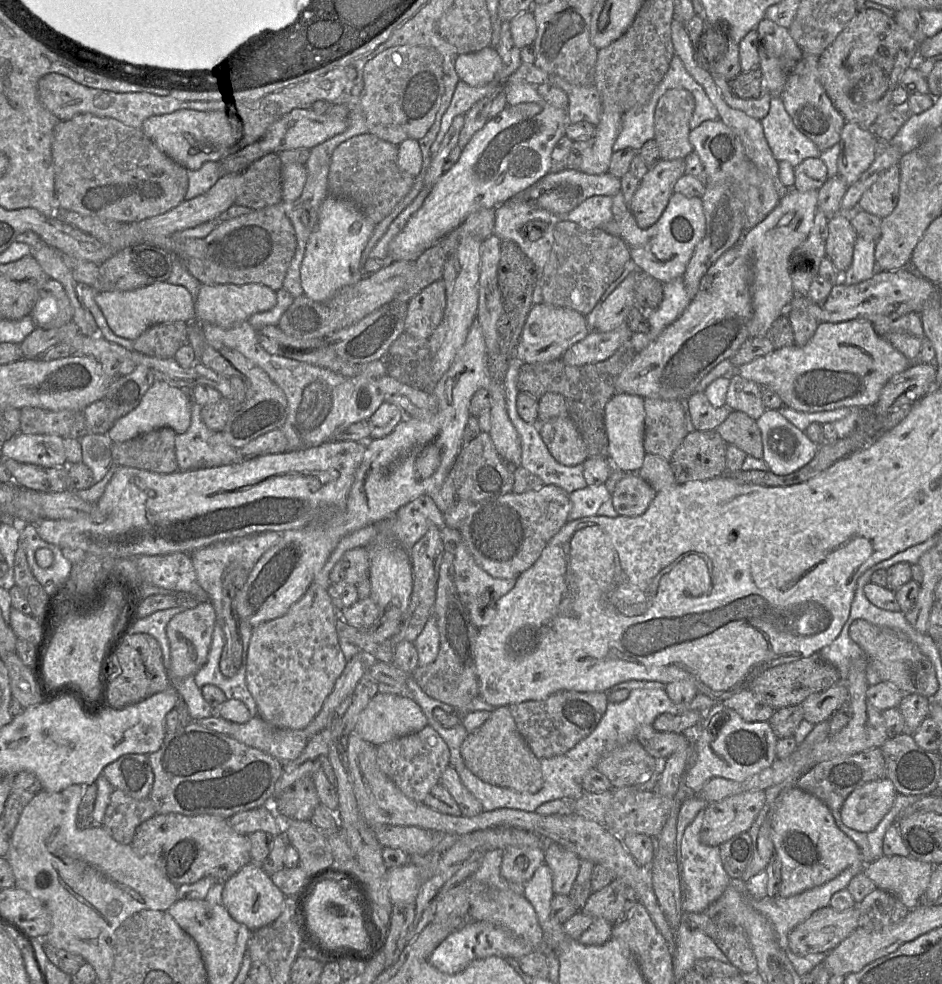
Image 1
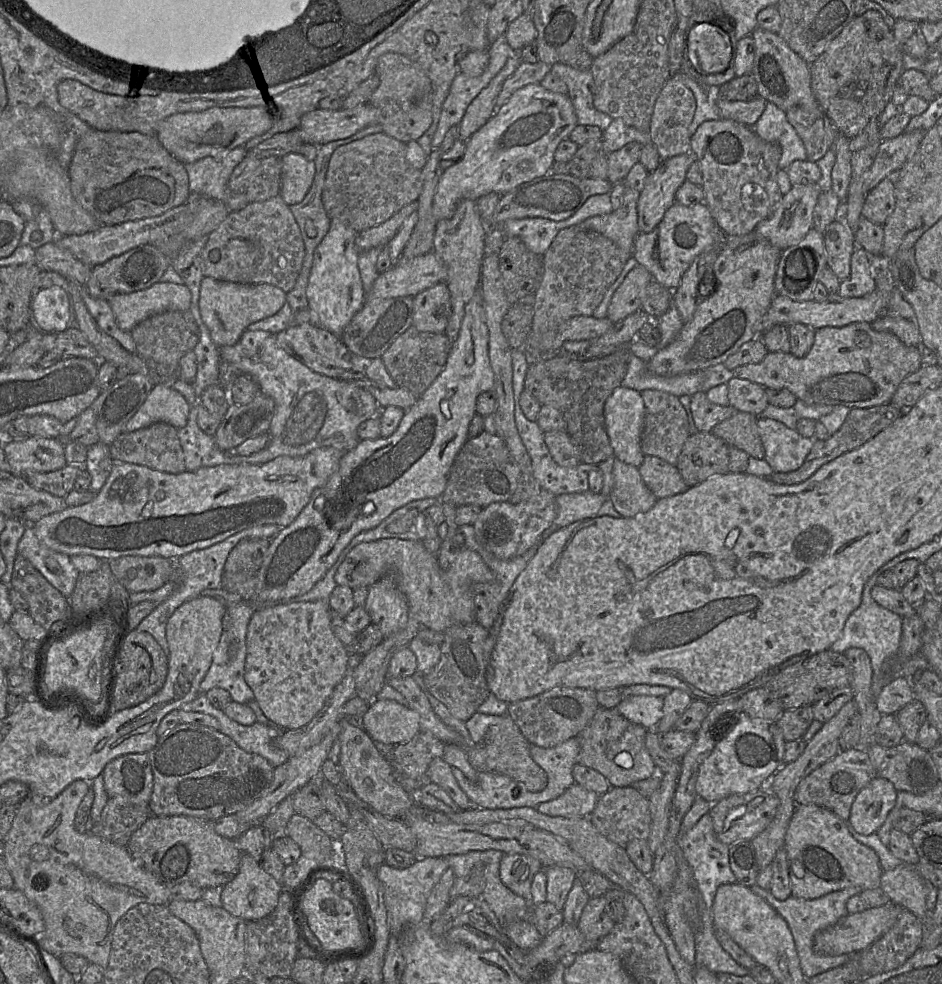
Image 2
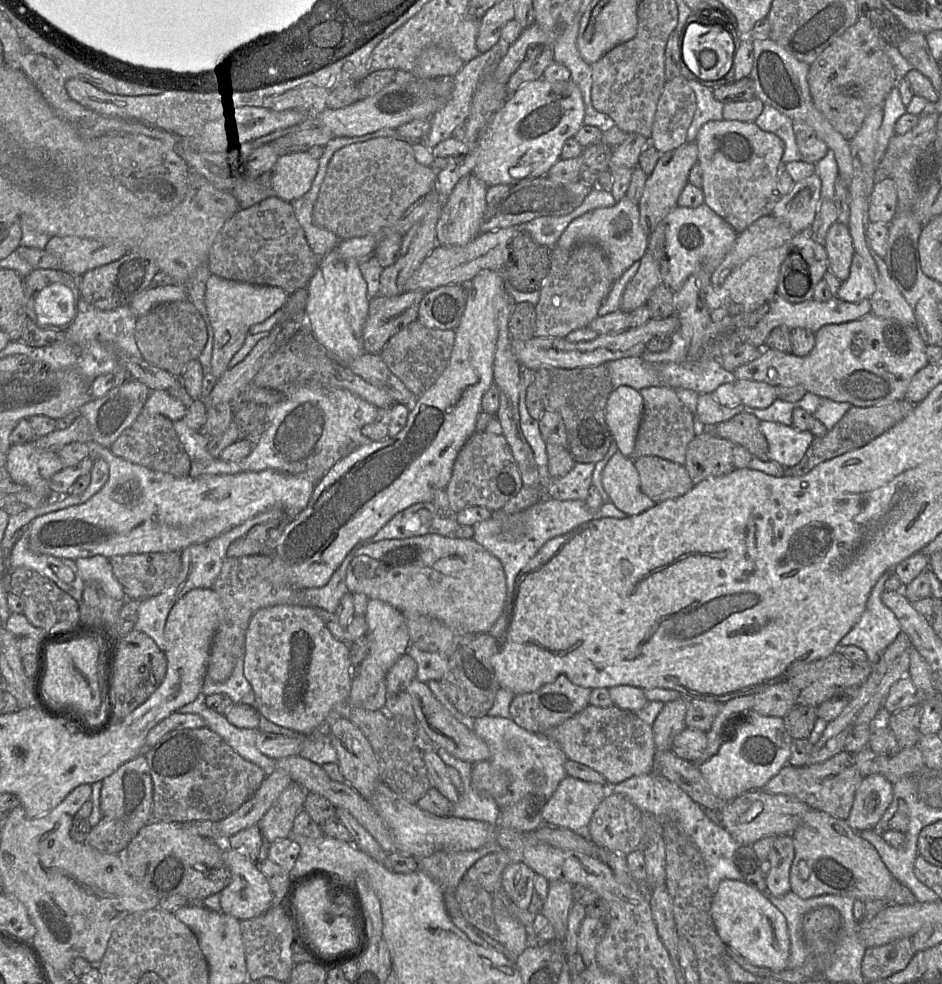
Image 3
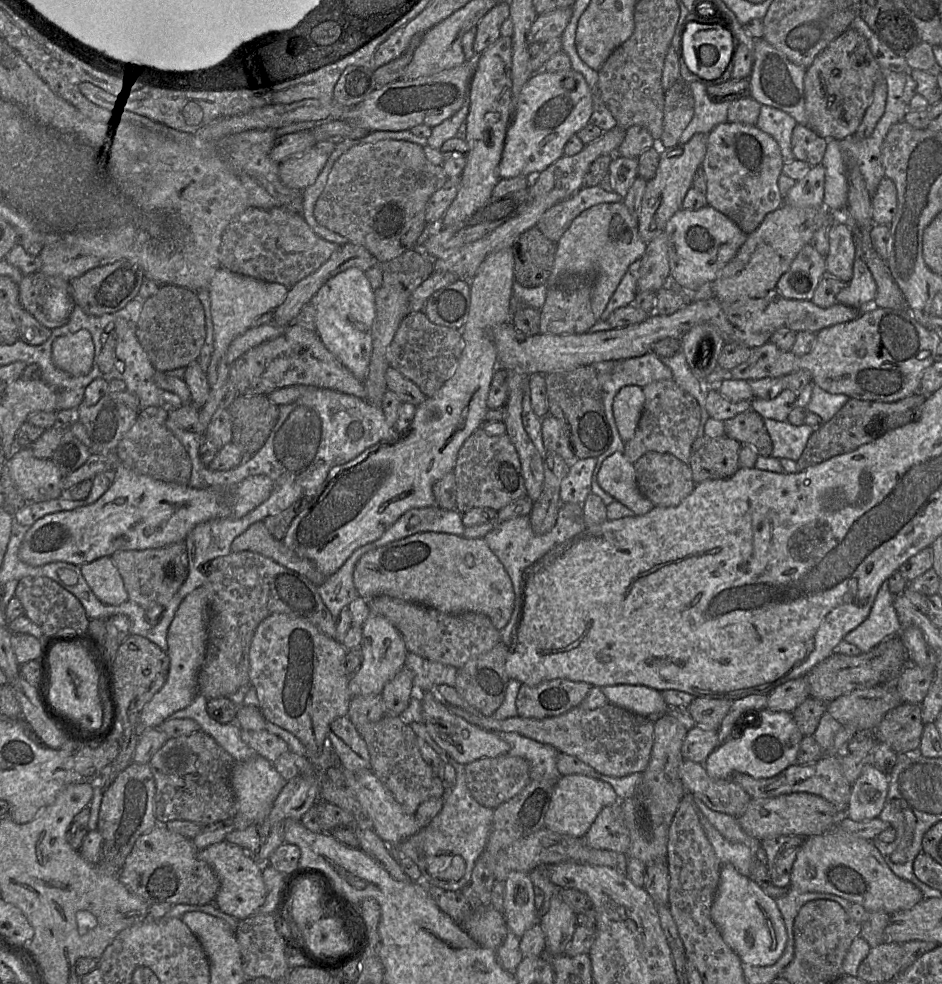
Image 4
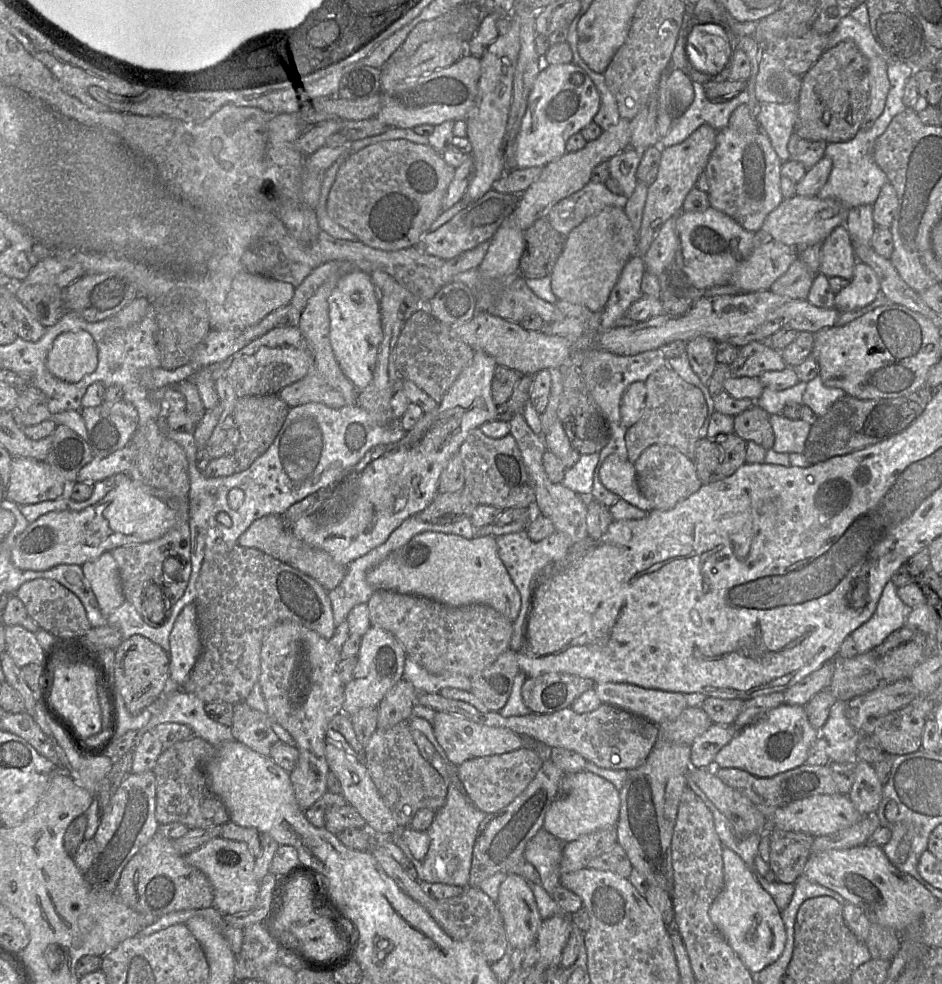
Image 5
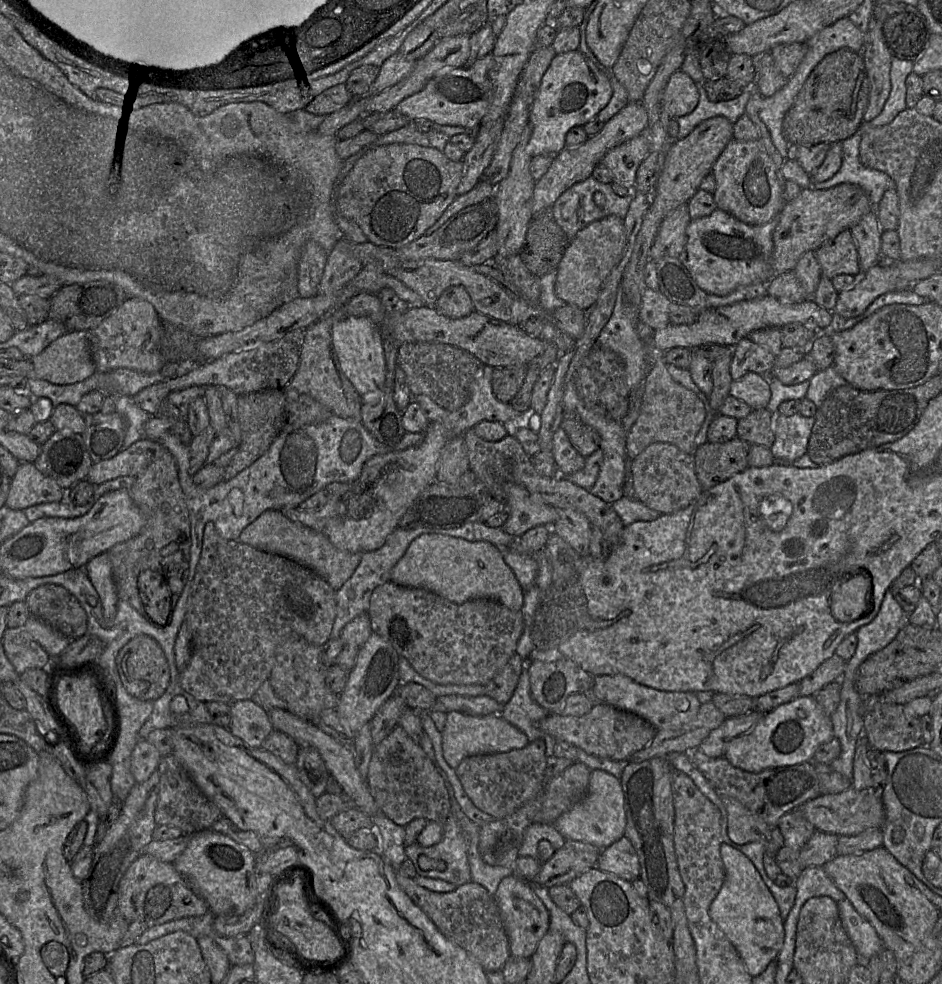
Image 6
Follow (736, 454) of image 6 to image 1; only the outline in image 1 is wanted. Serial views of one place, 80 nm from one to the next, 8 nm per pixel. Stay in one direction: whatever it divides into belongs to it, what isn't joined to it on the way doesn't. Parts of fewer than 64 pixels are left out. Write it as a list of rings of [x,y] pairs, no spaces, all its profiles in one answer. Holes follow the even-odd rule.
[[[715,430],[689,432],[669,461],[676,484],[726,474],[727,445]]]

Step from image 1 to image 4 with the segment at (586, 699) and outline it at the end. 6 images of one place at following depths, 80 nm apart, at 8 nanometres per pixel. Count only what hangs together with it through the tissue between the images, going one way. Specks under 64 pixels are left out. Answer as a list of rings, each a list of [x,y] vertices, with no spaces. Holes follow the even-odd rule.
[[[557,678],[537,686],[522,685],[516,697],[518,717],[544,719],[559,716],[579,706],[592,685]]]

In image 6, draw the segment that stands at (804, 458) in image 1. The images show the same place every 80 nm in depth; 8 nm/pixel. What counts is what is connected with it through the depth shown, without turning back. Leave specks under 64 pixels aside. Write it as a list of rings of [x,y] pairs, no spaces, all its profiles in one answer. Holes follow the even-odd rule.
[[[799,413],[792,416],[774,414],[774,442],[770,447],[774,458],[791,464],[806,454],[814,422],[814,416],[804,417]]]

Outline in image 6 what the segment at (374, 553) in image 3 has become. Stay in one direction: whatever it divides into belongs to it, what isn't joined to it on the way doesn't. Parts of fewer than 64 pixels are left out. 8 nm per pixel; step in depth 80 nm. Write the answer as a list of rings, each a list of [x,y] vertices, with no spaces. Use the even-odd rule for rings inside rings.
[[[439,534],[414,539],[391,571],[391,582],[404,587],[423,588],[462,604],[476,598],[489,598],[513,611],[522,611],[524,590],[499,548],[487,541],[468,541]]]

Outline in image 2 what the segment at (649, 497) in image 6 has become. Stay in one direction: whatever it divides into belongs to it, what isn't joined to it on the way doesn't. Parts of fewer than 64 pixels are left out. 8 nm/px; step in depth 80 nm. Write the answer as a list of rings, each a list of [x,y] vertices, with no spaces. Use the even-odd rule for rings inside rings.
[[[645,455],[639,473],[657,499],[682,493],[688,489],[675,465],[651,455]]]

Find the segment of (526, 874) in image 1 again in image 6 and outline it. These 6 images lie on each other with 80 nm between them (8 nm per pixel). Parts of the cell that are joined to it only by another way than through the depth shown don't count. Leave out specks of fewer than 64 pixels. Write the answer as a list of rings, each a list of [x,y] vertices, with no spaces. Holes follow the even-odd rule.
[[[513,873],[501,880],[494,894],[501,921],[514,957],[531,959],[540,940],[549,930],[549,912],[528,881]]]

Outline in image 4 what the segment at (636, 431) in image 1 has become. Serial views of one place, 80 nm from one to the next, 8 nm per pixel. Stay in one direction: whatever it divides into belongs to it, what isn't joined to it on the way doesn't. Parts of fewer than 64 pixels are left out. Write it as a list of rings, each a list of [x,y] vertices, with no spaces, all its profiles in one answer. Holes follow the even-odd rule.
[[[637,385],[622,387],[613,402],[616,425],[623,442],[634,436],[644,406],[644,393]]]

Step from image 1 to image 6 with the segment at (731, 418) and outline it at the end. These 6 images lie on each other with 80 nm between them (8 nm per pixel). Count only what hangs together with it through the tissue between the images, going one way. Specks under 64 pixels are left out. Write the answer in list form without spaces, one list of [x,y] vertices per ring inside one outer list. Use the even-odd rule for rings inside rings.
[[[766,408],[752,409],[746,417],[737,419],[736,437],[770,448],[774,442],[773,415]]]

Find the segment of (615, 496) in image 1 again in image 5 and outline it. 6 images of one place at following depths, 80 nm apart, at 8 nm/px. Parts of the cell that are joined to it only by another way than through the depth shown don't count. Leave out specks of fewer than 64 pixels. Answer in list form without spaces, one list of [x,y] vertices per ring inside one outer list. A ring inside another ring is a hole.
[[[617,455],[608,456],[600,468],[599,477],[605,488],[620,499],[641,510],[653,510],[639,489],[634,464],[628,460],[624,461]]]

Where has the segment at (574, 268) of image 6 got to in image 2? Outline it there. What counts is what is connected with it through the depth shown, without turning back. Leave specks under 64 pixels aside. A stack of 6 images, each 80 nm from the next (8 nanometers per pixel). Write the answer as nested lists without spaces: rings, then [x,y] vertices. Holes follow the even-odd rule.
[[[626,189],[618,209],[604,215],[587,218],[578,226],[585,230],[598,232],[612,240],[620,249],[631,253],[635,236],[639,233],[637,225],[637,201],[640,192],[633,194]]]

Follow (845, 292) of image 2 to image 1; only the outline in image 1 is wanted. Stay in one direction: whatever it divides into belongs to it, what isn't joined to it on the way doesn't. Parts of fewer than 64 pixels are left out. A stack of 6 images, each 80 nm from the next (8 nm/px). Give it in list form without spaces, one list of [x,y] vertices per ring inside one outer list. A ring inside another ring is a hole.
[[[858,236],[850,267],[842,273],[841,282],[853,285],[870,279],[876,272],[875,240]]]

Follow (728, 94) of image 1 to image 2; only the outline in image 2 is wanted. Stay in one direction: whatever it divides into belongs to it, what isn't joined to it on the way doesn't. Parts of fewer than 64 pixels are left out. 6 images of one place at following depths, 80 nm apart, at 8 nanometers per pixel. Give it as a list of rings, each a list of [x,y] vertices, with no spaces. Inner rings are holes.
[[[757,97],[751,101],[729,101],[716,98],[716,106],[722,119],[732,120],[753,128],[765,110],[767,101]]]

